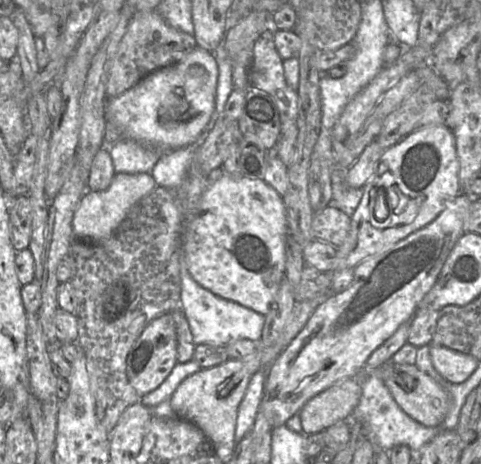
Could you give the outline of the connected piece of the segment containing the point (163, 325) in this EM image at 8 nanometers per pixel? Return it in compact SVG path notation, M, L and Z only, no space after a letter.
M171 313L153 320L136 341L127 359L127 375L137 394L143 396L153 392L172 373L177 360L177 335Z

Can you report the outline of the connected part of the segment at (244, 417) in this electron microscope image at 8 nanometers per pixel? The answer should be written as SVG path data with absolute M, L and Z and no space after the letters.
M263 371L256 372L250 379L245 394L238 408L235 442L238 444L251 431L262 400L265 385Z

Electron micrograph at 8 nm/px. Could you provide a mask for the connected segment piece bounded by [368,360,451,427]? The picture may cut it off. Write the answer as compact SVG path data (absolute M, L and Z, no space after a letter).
M389 360L368 374L378 375L399 407L424 426L439 426L450 409L451 399L448 392L415 364L398 364Z

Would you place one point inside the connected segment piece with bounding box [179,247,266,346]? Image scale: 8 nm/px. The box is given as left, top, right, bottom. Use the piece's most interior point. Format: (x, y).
(213, 320)

